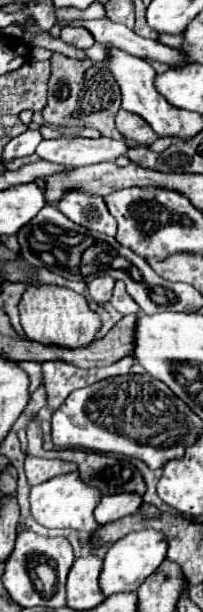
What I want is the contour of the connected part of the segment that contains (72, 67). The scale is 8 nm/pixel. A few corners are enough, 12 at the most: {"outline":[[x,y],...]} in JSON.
{"outline":[[51,57],[43,119],[125,141],[105,63]]}

